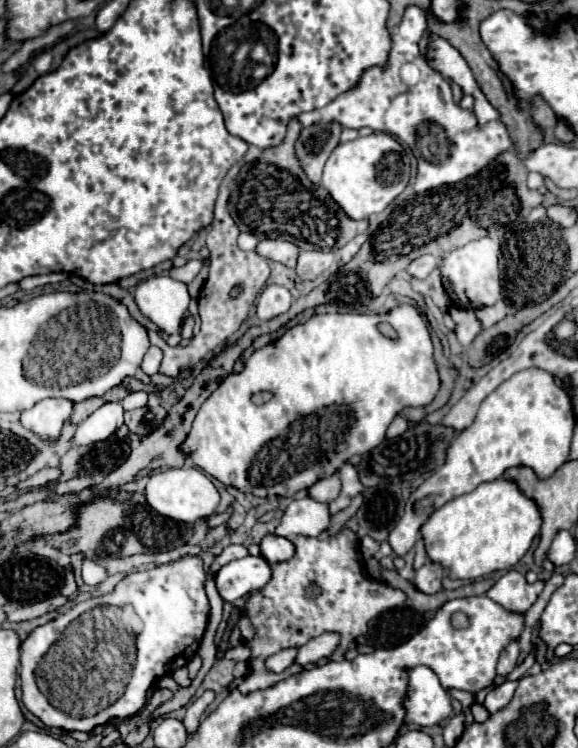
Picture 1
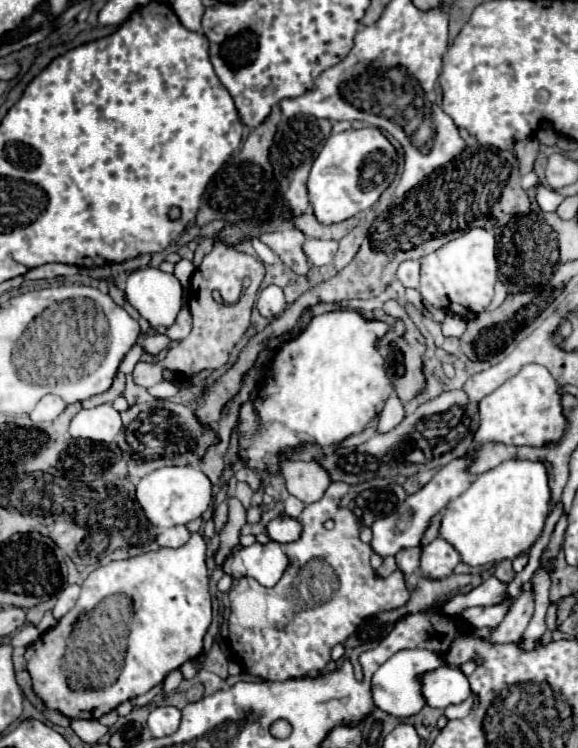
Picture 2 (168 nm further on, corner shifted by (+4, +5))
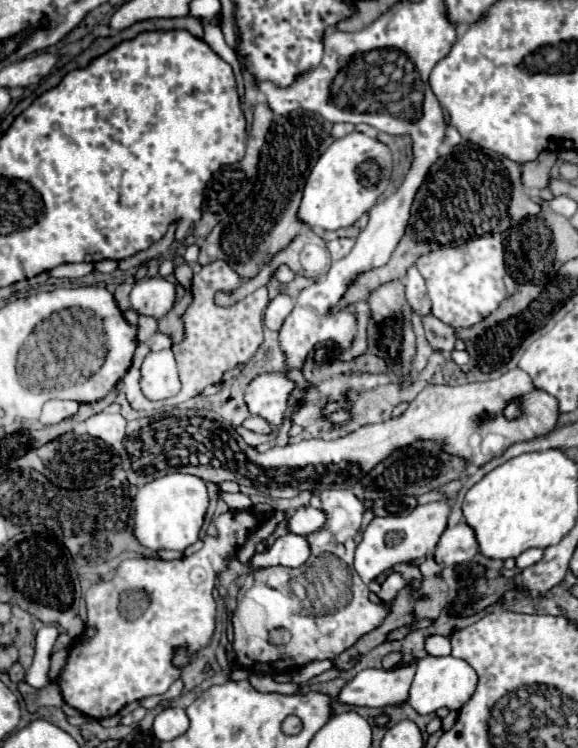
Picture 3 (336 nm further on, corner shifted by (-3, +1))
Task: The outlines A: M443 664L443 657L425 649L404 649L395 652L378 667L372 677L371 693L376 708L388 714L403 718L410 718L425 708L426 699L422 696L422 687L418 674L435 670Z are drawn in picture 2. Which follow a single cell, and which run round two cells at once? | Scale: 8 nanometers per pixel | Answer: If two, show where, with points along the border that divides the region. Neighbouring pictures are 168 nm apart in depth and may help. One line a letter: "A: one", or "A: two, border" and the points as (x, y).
A: one

